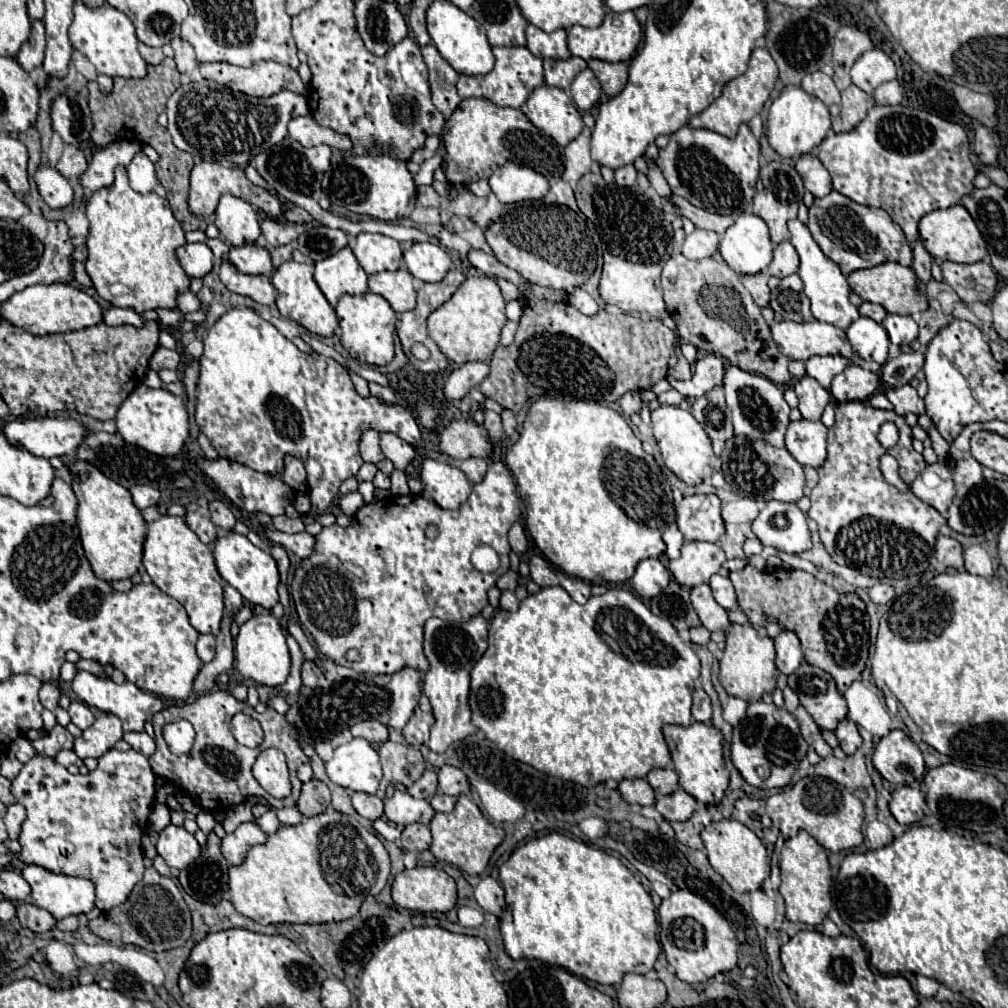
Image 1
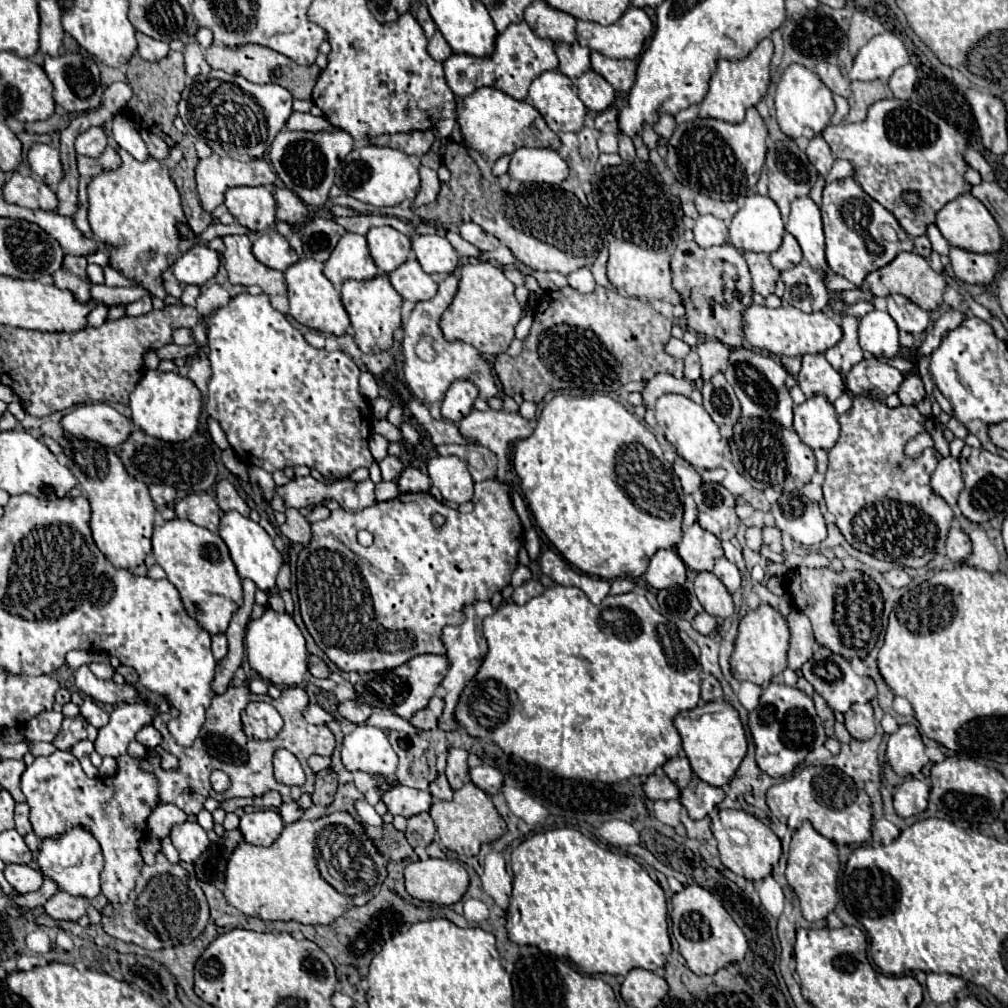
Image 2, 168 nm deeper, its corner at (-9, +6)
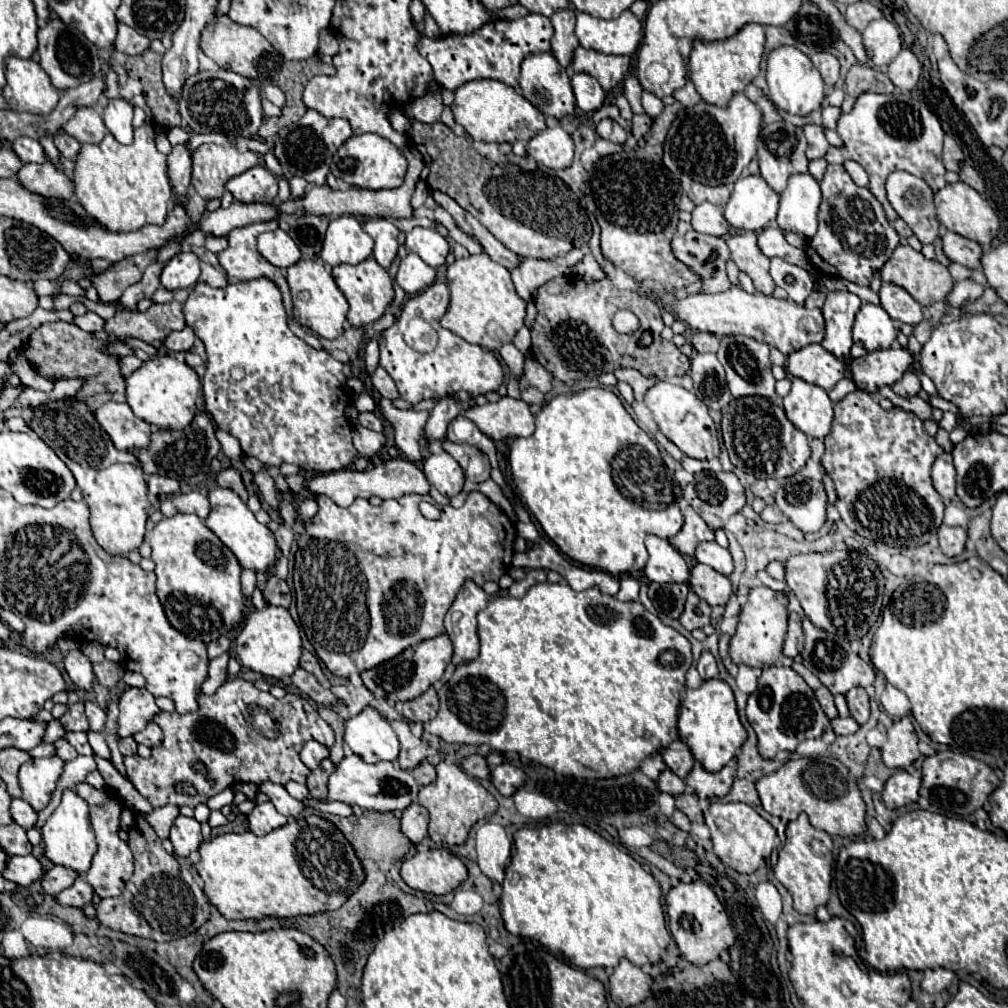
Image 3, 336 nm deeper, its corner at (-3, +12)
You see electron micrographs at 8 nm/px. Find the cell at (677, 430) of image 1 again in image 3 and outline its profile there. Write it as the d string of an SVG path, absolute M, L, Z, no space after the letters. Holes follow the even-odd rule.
M658 381L654 387L648 389L646 393L646 405L652 411L652 417L658 425L658 429L688 457L694 459L714 459L718 457L720 443L718 443L718 433L712 417L708 415L708 407L692 393L686 391L680 385L674 385L670 381Z

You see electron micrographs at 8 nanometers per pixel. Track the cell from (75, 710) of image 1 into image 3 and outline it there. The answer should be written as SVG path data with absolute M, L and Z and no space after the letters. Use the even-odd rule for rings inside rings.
M84 701L84 707L86 707L86 717L90 721L90 729L102 731L104 723L106 723L106 711L102 707L98 707L94 701Z

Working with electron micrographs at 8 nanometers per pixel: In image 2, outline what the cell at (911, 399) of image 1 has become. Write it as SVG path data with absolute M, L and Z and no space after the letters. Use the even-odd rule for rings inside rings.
M908 375L898 389L898 397L900 397L902 405L918 405L926 397L926 391L924 391L924 385L922 385L920 377L918 375Z

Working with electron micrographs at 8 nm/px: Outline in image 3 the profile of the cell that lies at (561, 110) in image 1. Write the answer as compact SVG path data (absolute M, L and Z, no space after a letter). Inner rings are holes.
M540 53L540 55L528 55L522 61L522 73L520 73L520 87L524 97L536 107L540 109L544 115L552 115L556 119L562 119L566 115L572 115L576 109L576 99L574 99L574 91L570 85L570 77L568 71L556 63L552 53Z

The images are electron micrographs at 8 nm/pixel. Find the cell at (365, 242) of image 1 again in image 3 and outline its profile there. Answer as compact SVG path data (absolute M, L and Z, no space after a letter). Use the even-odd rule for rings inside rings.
M372 217L364 223L364 231L374 239L374 251L372 257L384 267L388 269L394 261L394 257L398 255L398 235L400 231L396 229L396 225L390 219L380 219L380 217Z

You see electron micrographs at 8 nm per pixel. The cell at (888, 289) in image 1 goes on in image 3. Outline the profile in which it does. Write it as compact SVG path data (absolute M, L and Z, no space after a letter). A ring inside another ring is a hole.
M898 245L892 257L886 261L886 265L878 271L878 277L886 283L894 283L902 289L906 289L920 305L932 305L936 301L944 301L946 295L950 293L954 281L944 265L938 261L926 259L920 251L914 251L910 245Z

